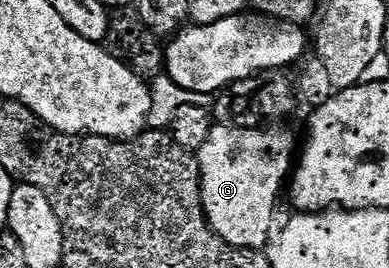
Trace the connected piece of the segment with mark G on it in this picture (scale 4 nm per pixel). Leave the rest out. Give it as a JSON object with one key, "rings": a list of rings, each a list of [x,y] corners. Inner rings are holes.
{"rings":[[[219,122],[200,146],[197,159],[203,213],[211,229],[238,248],[266,249],[273,236],[271,219],[275,216],[275,199],[293,168],[290,138],[279,126],[240,128]]]}

